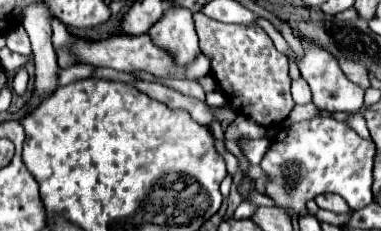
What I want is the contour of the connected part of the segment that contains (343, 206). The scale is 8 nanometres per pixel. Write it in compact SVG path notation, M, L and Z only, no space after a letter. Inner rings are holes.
M321 194L321 196L315 198L315 202L317 202L319 208L331 210L335 214L347 214L347 212L351 212L349 204L341 196L337 196L337 194Z

